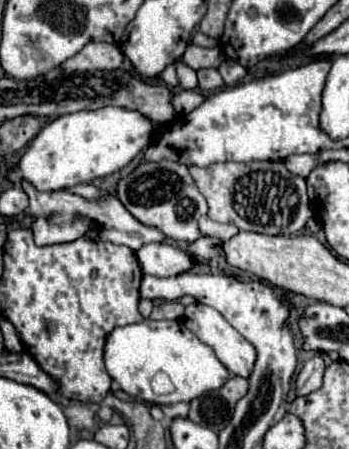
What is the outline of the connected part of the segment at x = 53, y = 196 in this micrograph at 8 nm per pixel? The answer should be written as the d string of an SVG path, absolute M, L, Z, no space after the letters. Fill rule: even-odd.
M21 183L25 193L29 195L29 211L31 215L37 217L37 221L33 223L33 235L35 235L35 245L45 247L45 245L55 245L55 243L67 243L67 241L75 241L79 237L83 237L93 223L97 223L99 231L101 231L101 241L111 241L117 245L127 245L129 249L137 251L147 243L161 243L167 237L163 235L163 231L155 229L155 227L147 227L143 223L139 223L123 205L117 197L109 197L103 201L85 201L79 195L67 193L67 191L37 191L31 183ZM47 215L51 215L51 221L47 221Z

